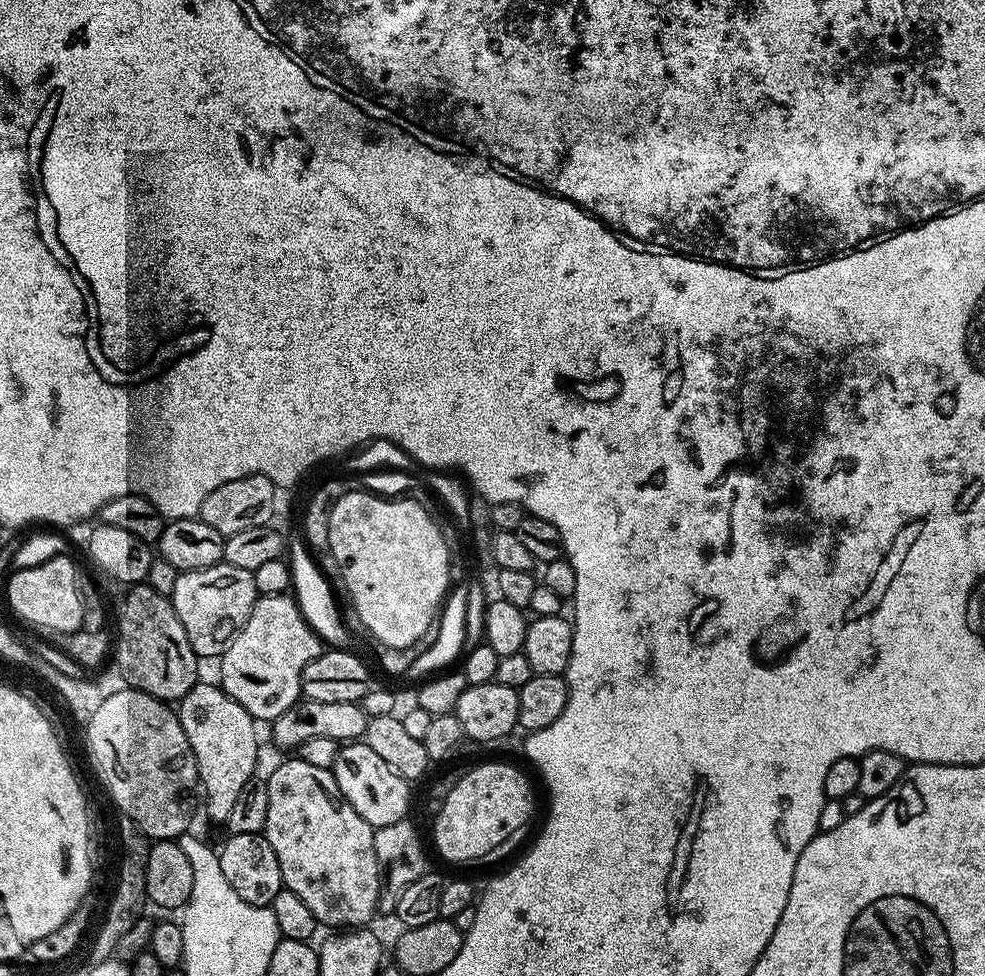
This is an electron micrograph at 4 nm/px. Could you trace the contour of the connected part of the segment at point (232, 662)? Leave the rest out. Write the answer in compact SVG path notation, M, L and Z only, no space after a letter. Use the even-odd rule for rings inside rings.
M291 595L260 596L250 618L228 642L220 656L219 685L257 722L271 722L301 699L302 670L322 651L316 631L304 621Z

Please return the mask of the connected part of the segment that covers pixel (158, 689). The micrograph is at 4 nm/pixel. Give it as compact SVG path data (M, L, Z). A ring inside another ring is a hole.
M141 582L127 589L128 597L120 608L120 633L114 636L115 663L128 680L131 687L145 692L165 702L178 702L194 685L198 683L198 662L196 652L190 646L190 638L186 638L186 630L182 622L178 622L178 614L172 608L169 597L158 594L149 588L147 583Z

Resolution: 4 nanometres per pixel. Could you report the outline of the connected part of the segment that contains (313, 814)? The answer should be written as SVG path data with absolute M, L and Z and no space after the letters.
M293 758L293 760L282 761L272 773L267 773L266 779L270 790L270 810L266 813L266 826L263 830L263 836L269 840L277 855L282 878L284 879L283 887L289 888L294 894L298 894L298 898L302 898L302 902L306 902L310 914L314 914L317 922L321 925L329 924L329 929L363 929L365 926L371 925L372 915L377 915L378 912L380 893L382 891L382 861L376 857L376 851L374 850L374 829L371 824L366 822L366 818L362 818L362 814L358 814L358 810L354 810L354 806L350 806L350 802L346 802L342 790L338 790L338 782L334 778L332 769L323 768L322 766L310 766L310 762Z

